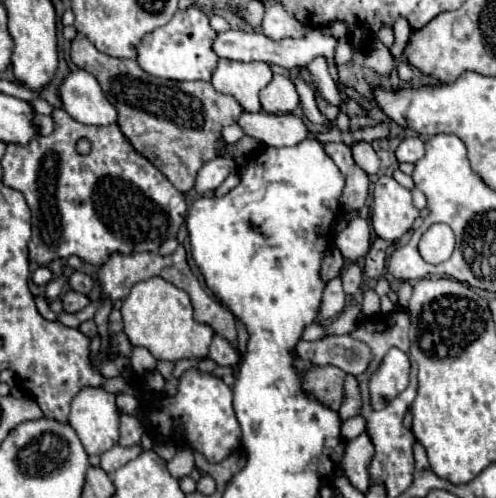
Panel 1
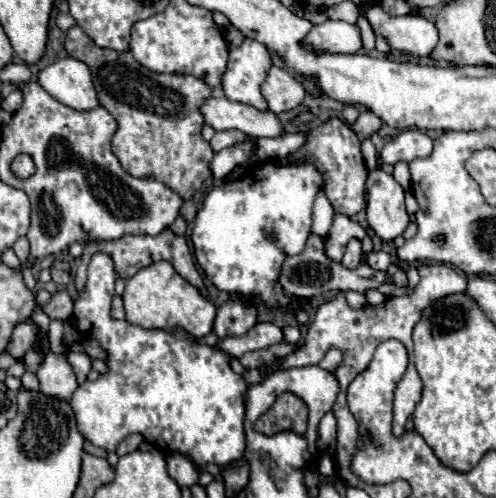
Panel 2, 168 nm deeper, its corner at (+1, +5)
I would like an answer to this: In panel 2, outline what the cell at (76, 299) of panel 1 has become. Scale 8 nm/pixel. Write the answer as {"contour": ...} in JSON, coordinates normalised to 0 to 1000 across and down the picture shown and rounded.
{"contour":[[[125,582],[125,586],[113,586],[101,598],[101,606],[85,614],[85,622],[101,635],[101,643],[125,643],[129,647],[145,635],[145,614],[149,614],[149,606],[145,606],[141,590],[133,582]]]}

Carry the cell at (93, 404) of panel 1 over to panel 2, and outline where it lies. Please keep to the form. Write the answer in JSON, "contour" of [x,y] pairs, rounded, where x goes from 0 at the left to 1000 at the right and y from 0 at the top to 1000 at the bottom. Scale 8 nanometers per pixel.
{"contour":[[[190,510],[177,530],[177,562],[169,582],[149,602],[149,655],[177,679],[190,679],[214,707],[214,751],[202,751],[190,767],[169,767],[149,787],[141,815],[153,831],[157,863],[190,896],[230,908],[234,896],[262,871],[286,871],[302,892],[310,888],[331,908],[363,908],[383,920],[383,928],[407,944],[415,932],[456,936],[468,924],[492,916],[496,876],[492,876],[492,831],[496,831],[496,783],[500,771],[484,751],[464,739],[468,715],[395,687],[375,663],[319,663],[286,659],[262,651],[258,643],[230,643],[222,635],[222,606],[230,594],[234,566],[230,526],[214,510]]]}

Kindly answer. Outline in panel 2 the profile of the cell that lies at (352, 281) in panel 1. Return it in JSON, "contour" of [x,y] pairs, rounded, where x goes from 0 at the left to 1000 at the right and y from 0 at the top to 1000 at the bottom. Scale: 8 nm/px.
{"contour":[[[710,478],[702,486],[702,494],[698,494],[698,506],[694,506],[694,518],[690,518],[690,534],[718,538],[726,526],[730,526],[730,494],[726,494],[726,482]]]}

